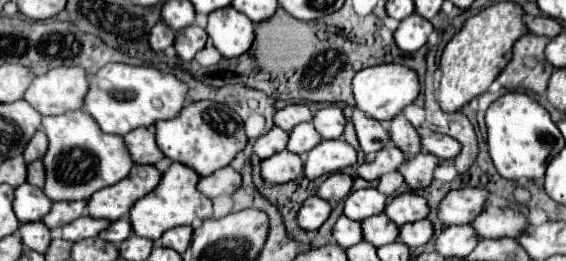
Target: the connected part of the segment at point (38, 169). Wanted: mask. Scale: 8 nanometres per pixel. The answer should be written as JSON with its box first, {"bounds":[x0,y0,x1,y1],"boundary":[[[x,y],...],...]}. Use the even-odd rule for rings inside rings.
{"bounds":[28,160,46,188],"boundary":[[[38,160],[38,162],[30,162],[30,164],[28,164],[28,184],[42,188],[42,186],[44,186],[44,180],[46,180],[44,164],[42,164],[40,160]]]}

